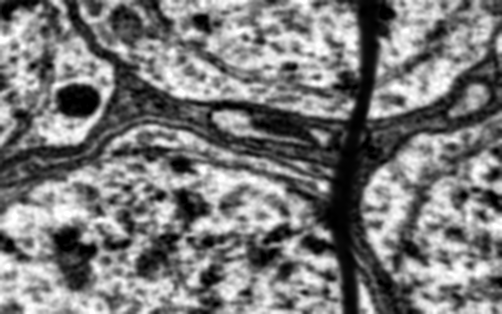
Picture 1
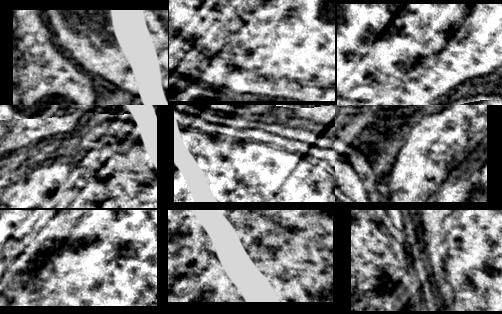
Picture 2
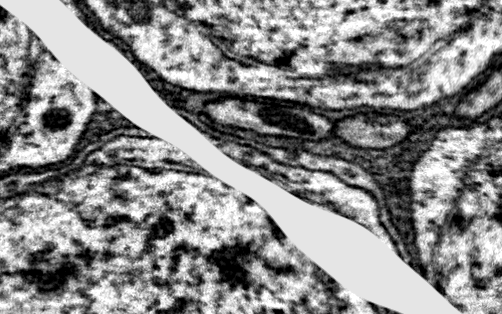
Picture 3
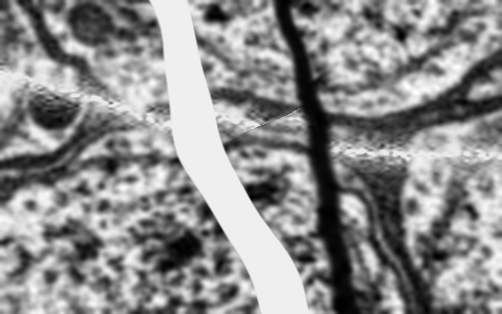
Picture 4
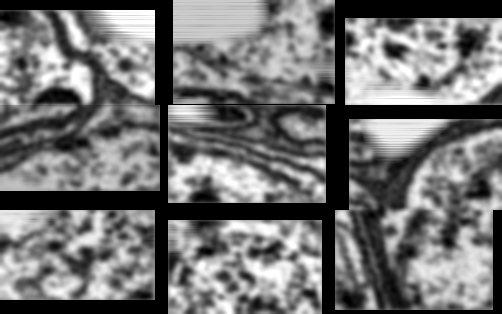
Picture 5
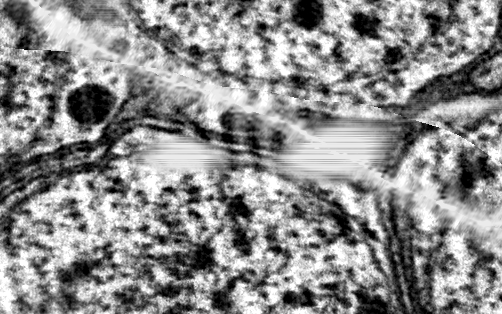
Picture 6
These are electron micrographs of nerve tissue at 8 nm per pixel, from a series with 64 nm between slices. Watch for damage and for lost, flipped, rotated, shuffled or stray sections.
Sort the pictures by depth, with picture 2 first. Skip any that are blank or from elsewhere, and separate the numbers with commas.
2, 6, 5, 4, 1, 3

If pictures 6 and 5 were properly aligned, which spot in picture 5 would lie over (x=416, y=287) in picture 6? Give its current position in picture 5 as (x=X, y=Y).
(x=385, y=275)

